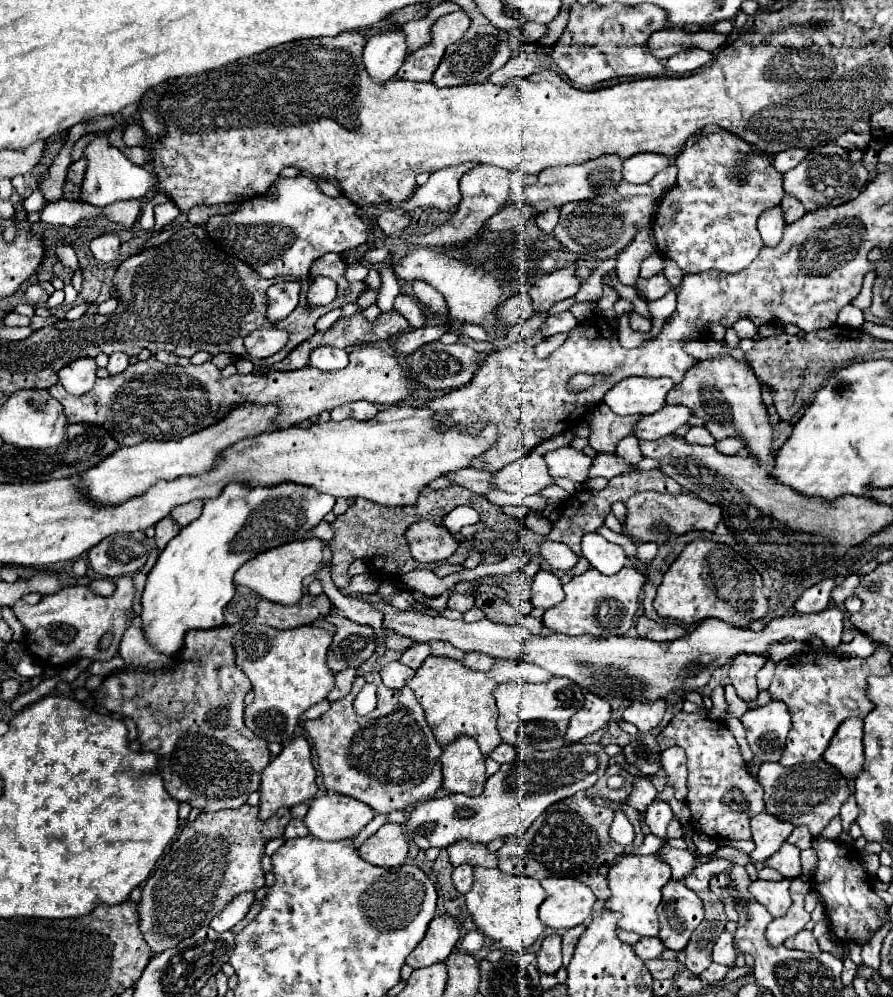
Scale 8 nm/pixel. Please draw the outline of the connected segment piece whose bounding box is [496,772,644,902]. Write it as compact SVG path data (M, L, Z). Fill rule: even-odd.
M626 772L628 784L622 790L610 790L606 786L606 780L608 780L608 774L602 776L586 794L572 796L572 798L566 798L558 804L552 804L542 816L538 816L538 820L534 820L534 824L526 832L506 838L504 846L496 852L498 868L506 874L528 876L528 878L536 878L536 880L544 880L550 876L570 876L570 878L576 878L576 880L584 882L586 886L590 886L596 900L604 902L610 896L610 888L606 882L606 874L610 868L608 862L620 852L628 852L628 850L638 848L644 840L644 832L640 830L640 822L638 822L638 812L624 804L624 800L632 792L634 776ZM596 794L608 796L610 800L622 804L622 812L628 816L628 820L632 822L634 832L636 832L634 842L630 846L620 846L610 838L608 830L610 830L610 824L614 820L614 812L608 808L596 806L590 800L590 796L596 796Z

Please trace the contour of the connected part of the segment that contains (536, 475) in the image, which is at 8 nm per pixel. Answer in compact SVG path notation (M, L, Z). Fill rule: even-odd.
M565 432L542 442L526 458L522 458L518 462L502 468L500 472L496 472L492 476L494 488L510 492L510 494L520 494L520 496L528 496L528 494L540 492L552 480L550 474L548 474L548 468L546 468L543 455L570 445L573 438L574 434L572 432Z

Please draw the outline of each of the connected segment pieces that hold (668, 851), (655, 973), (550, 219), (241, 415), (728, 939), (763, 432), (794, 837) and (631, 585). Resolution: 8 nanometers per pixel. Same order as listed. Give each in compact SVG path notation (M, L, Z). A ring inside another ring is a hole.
M662 842L662 846L658 848L658 852L654 852L656 856L662 856L666 860L666 864L672 868L672 878L674 880L684 880L686 872L690 872L690 868L696 862L696 858L688 852L688 850L678 850L678 848L670 848L666 842Z
M646 960L644 964L650 970L652 978L656 978L656 980L672 978L678 968L678 960Z
M552 208L550 212L544 212L544 214L538 214L536 218L536 224L538 224L538 228L540 230L544 230L544 232L552 232L554 230L554 226L558 224L558 210L556 208Z
M242 404L242 406L236 406L218 424L208 426L192 436L186 436L180 440L170 440L170 442L144 440L136 446L118 448L114 454L104 458L98 466L88 468L86 472L80 474L86 496L96 504L106 504L106 506L120 504L120 502L126 502L128 498L142 496L146 492L146 488L150 488L158 480L174 480L174 478L186 476L186 474L208 472L208 470L212 470L216 456L230 444L274 430L272 422L276 416L278 416L276 404L266 404L266 406Z
M722 932L722 936L718 938L718 942L714 946L712 958L714 958L714 962L724 964L728 968L734 966L734 962L736 962L736 948L734 948L734 938L732 938L730 932Z
M722 354L710 360L698 360L694 368L686 372L684 380L668 392L668 404L682 404L690 408L690 412L704 420L704 426L716 440L738 436L746 440L746 446L752 450L754 458L772 462L772 426L760 394L762 386L754 376L752 368L742 360Z
M798 826L798 828L794 828L794 830L792 830L792 834L788 836L788 840L786 840L786 842L788 842L788 844L798 846L800 850L804 850L804 848L810 848L810 844L812 844L812 836L810 836L808 828Z
M624 566L614 576L604 576L598 570L590 568L584 574L574 576L568 584L564 584L566 598L544 612L542 624L552 632L560 632L568 636L578 636L578 634L590 634L598 638L624 636L634 624L638 598L644 582L646 578L634 566Z

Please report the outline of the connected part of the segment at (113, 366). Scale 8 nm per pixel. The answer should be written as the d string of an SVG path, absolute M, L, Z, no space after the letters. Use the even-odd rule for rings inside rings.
M114 352L108 360L106 370L108 370L108 374L120 374L126 366L128 366L128 356L122 354L122 352Z

